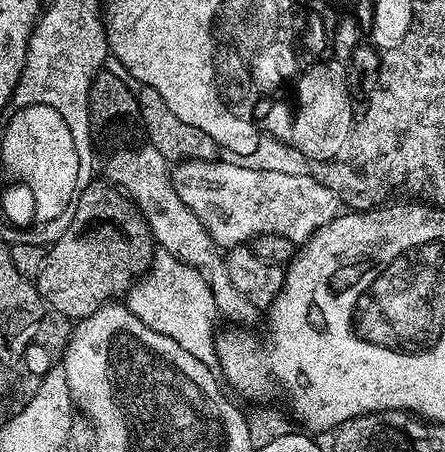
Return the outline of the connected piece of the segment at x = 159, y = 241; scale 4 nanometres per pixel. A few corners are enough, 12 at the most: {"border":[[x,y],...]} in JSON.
{"border":[[155,147],[121,149],[104,180],[135,202],[153,240],[203,275],[218,314],[258,309],[173,186]]}

